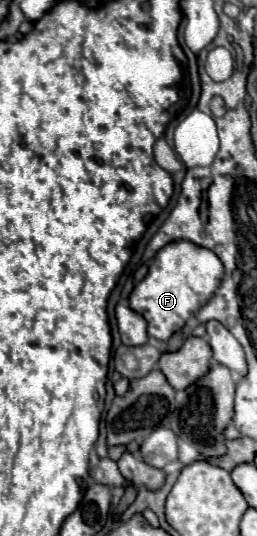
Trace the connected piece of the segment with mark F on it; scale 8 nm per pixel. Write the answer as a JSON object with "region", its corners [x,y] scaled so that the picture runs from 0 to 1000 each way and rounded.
{"region":[[[747,451],[646,455],[599,481],[568,519],[514,541],[506,575],[553,586],[576,601],[576,623],[623,638],[646,638],[685,616],[700,616],[739,586],[809,563],[840,545],[872,511],[872,496],[825,466],[778,463]]]}

